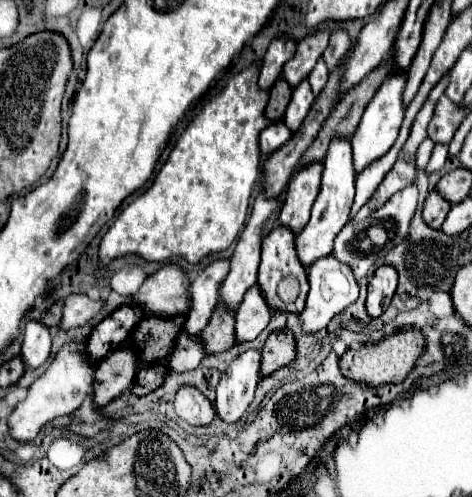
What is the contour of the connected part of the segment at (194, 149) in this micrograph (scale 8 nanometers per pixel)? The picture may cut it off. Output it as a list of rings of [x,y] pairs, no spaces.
[[[255,62],[233,76],[227,86],[203,106],[201,114],[193,118],[151,188],[129,202],[103,236],[99,246],[101,264],[129,252],[149,262],[183,258],[195,264],[203,256],[231,246],[243,228],[251,190],[259,178],[259,134],[269,126],[265,116],[269,92],[257,84],[259,70],[261,64]]]

